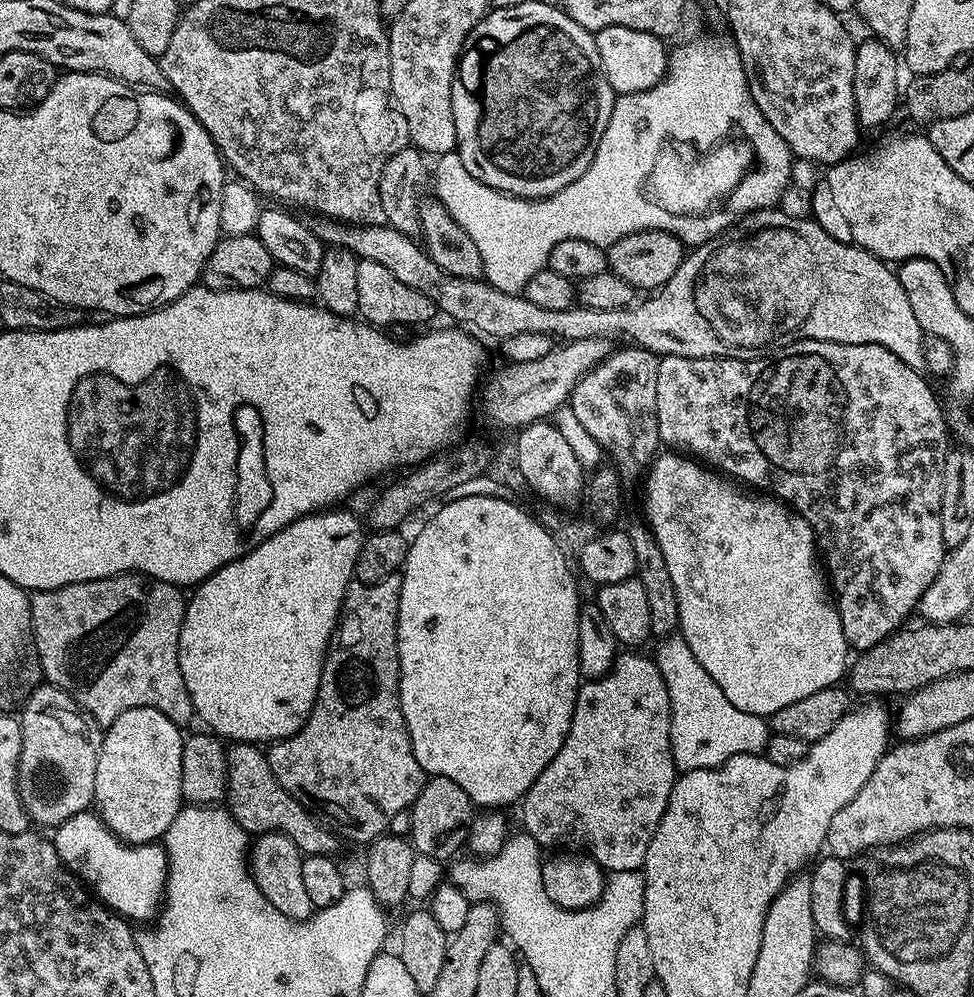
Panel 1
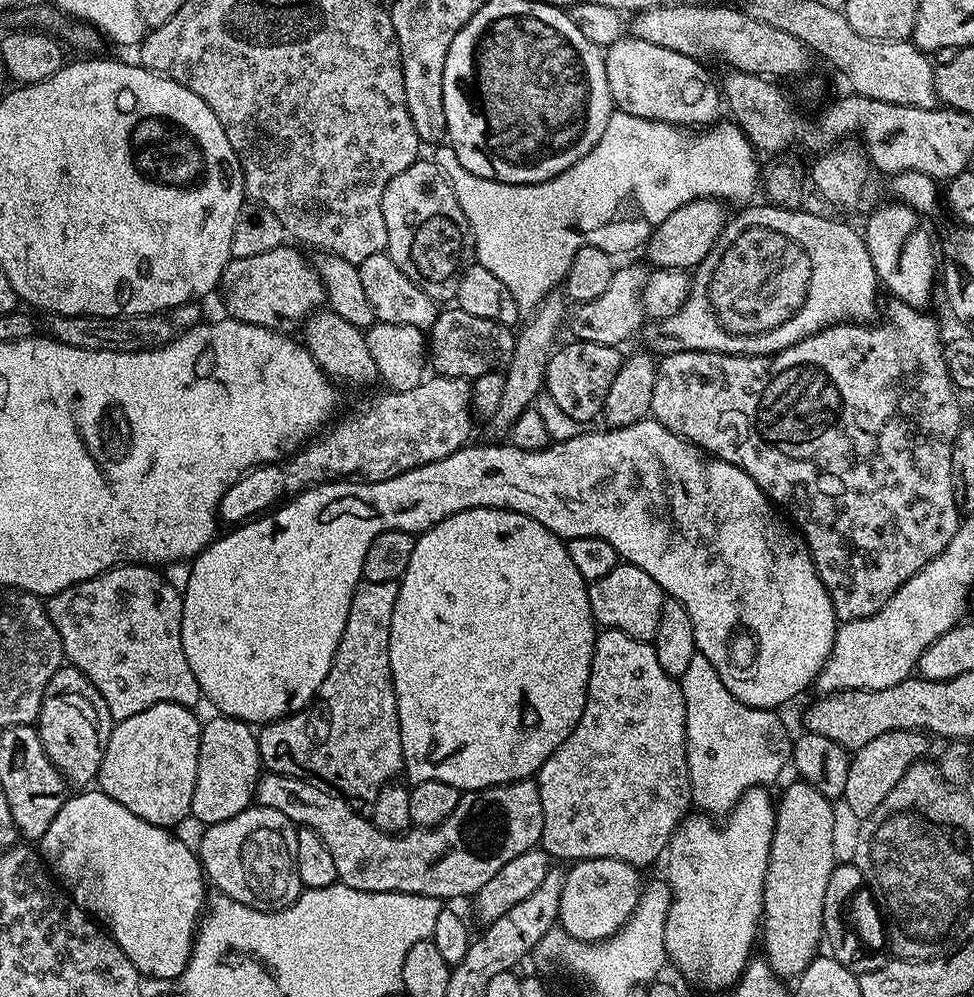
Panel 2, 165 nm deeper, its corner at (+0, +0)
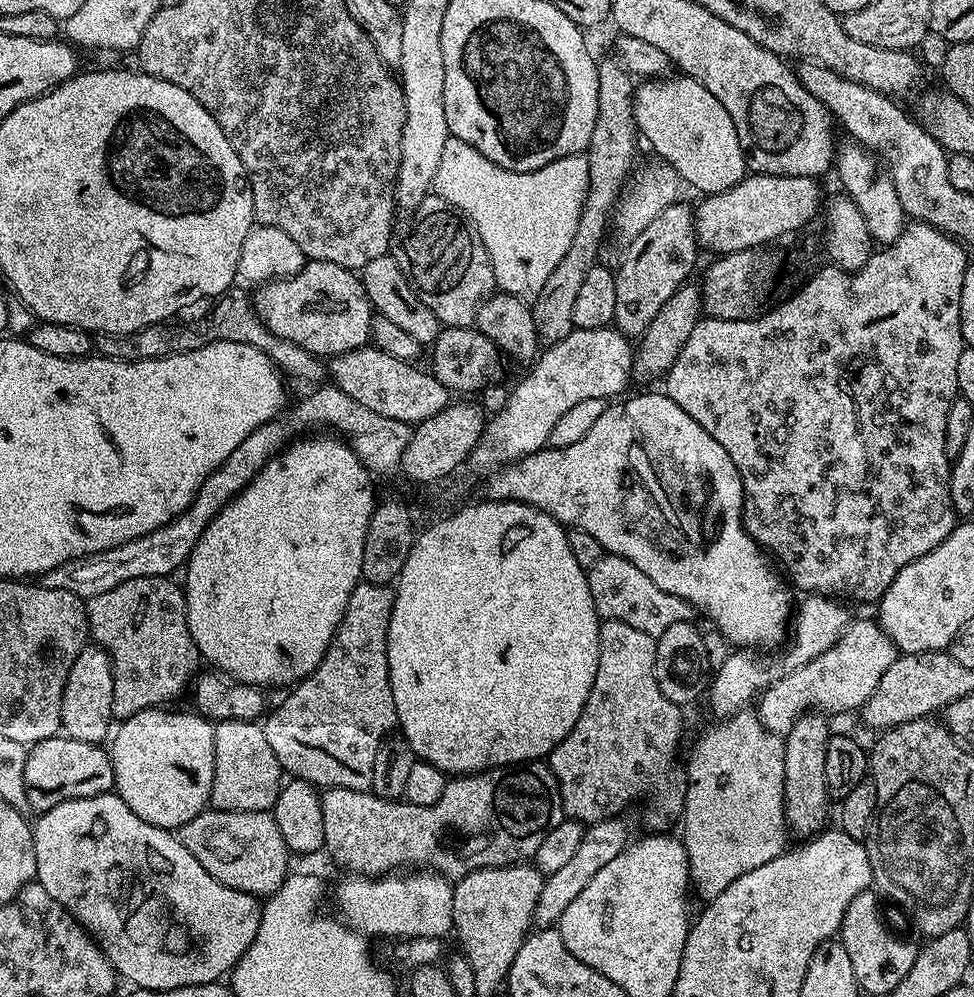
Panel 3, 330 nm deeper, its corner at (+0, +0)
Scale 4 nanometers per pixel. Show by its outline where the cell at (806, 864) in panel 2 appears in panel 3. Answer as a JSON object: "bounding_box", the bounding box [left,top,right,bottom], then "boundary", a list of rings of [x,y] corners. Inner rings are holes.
{"bounding_box":[784,710,830,838],"boundary":[[[813,710],[798,717],[784,742],[784,819],[800,838],[811,838],[825,827],[830,797],[826,786],[826,746],[830,729],[827,715]]]}

